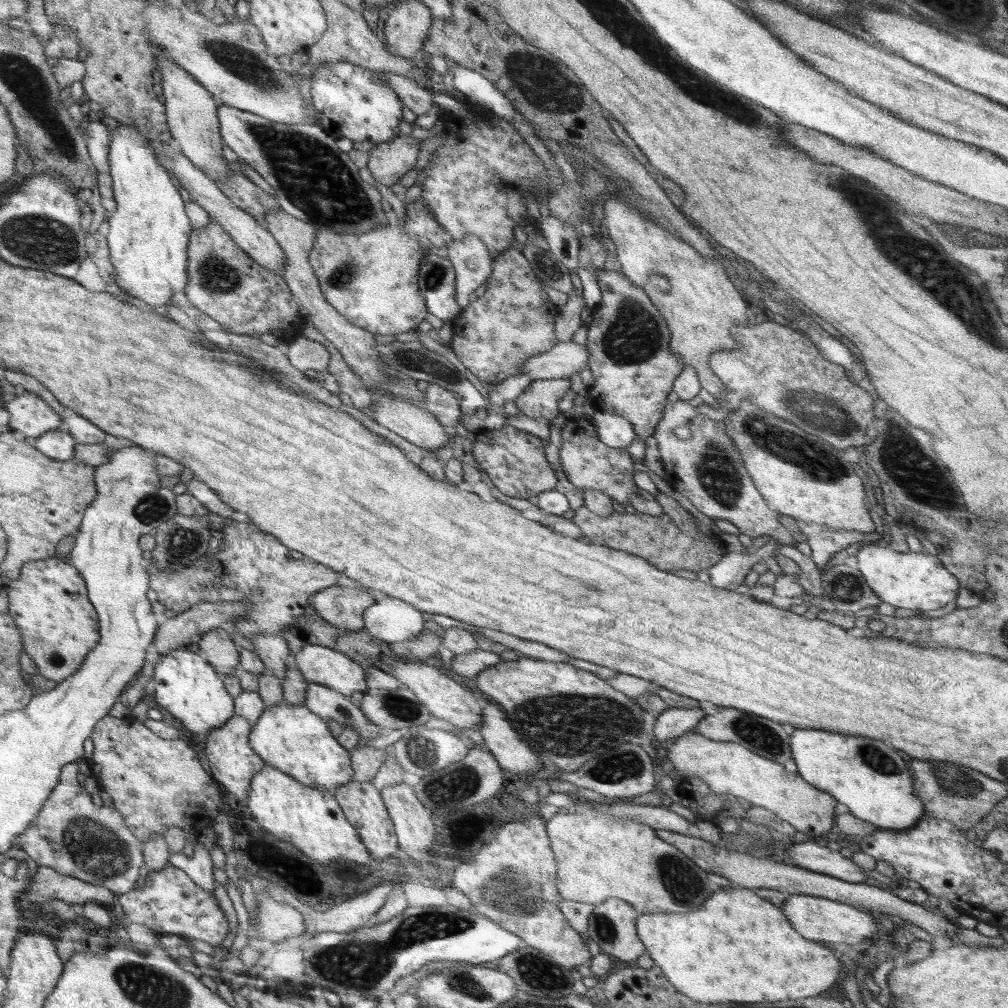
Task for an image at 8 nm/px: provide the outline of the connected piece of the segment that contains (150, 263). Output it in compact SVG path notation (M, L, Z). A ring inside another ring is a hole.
M122 125L112 130L109 143L109 165L113 180L113 195L117 202L116 210L107 217L108 234L106 234L110 260L114 269L115 281L128 296L140 298L146 304L155 306L165 312L172 305L176 291L187 288L187 263L190 257L187 248L190 246L190 225L187 212L184 212L184 200L178 190L172 186L168 170L159 163L156 149L143 138L136 127Z

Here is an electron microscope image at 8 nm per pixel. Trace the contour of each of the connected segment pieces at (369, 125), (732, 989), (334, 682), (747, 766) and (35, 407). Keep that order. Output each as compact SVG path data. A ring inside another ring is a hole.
M341 60L340 62L327 62L325 66L319 66L310 78L310 94L312 96L313 108L317 110L318 123L329 134L338 138L348 138L355 142L372 142L374 145L388 142L396 138L404 129L402 108L404 107L400 97L391 89L383 78L377 74L380 71L368 70L358 64Z
M735 886L734 888L717 888L716 892L702 904L696 912L660 912L656 914L639 915L636 921L636 928L639 939L646 948L646 954L658 965L670 981L670 984L688 998L696 1002L714 1004L715 1002L778 1002L781 999L798 1000L799 998L810 998L822 995L827 992L836 981L840 980L843 974L843 958L834 950L828 948L827 944L804 938L799 932L792 928L787 916L769 901L758 897L754 890Z
M307 644L295 654L295 662L307 682L323 684L349 697L353 692L368 690L362 667L327 646Z
M690 730L676 738L668 747L665 758L667 767L676 773L701 778L716 794L746 799L754 807L762 807L775 814L796 831L817 838L829 832L835 822L838 801L831 794L818 790L796 773L788 773L782 764L756 756L734 742L710 740Z
M35 393L16 396L15 400L4 403L1 408L10 413L8 426L12 431L18 430L33 439L54 431L62 423L60 414Z

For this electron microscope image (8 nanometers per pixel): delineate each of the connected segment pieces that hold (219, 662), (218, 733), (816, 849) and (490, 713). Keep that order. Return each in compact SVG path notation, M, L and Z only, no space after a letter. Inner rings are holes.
M228 627L205 632L198 646L221 676L239 671L239 648L234 644Z
M234 715L222 727L211 730L206 738L206 758L209 760L212 776L215 776L215 779L219 780L220 784L230 794L234 794L238 800L247 799L251 780L257 772L260 772L266 766L263 757L251 747L252 729L253 725L247 717Z
M810 842L794 844L784 850L792 865L826 874L850 883L865 883L864 869L844 858L840 852L833 852L827 847L820 847Z
M484 699L484 702L486 705L483 708L483 720L478 730L501 770L507 770L510 774L524 774L524 776L538 772L542 768L542 762L520 740L520 736L508 722L505 711L492 701Z

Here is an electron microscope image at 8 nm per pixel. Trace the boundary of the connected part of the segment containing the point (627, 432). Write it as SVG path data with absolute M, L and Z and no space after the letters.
M594 410L592 420L599 439L610 448L629 447L636 437L633 424L618 415Z

